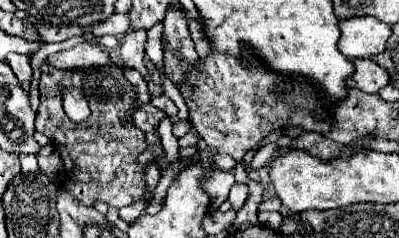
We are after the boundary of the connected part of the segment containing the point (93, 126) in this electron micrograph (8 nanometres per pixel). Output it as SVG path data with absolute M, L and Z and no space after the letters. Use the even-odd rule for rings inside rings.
M42 65L40 93L42 93L42 99L40 99L40 109L38 109L38 117L36 117L36 129L52 139L56 151L60 153L60 157L64 161L64 169L66 169L64 189L70 189L70 193L84 205L94 205L96 201L104 201L104 203L120 209L120 207L140 201L142 197L152 201L152 195L144 191L144 167L146 165L136 163L136 157L148 147L148 143L144 141L144 133L140 133L140 129L136 129L130 123L130 117L126 113L134 103L134 89L124 79L122 67L104 65L104 67L94 67L94 69L60 71L60 69L52 69L50 65ZM56 85L74 85L86 93L86 99L90 103L90 117L86 121L72 123L66 117L60 97L52 97L52 93L56 93Z

